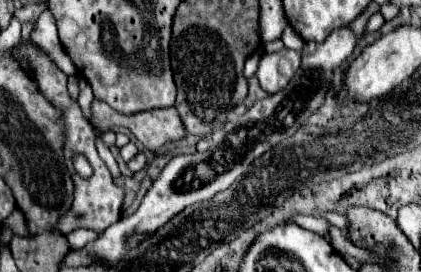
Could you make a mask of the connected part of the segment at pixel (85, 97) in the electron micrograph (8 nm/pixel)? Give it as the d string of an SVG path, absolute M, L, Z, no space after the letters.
M78 74L79 78L79 97L78 97L78 104L84 113L84 117L91 122L91 103L94 99L93 91L85 81L85 79Z

